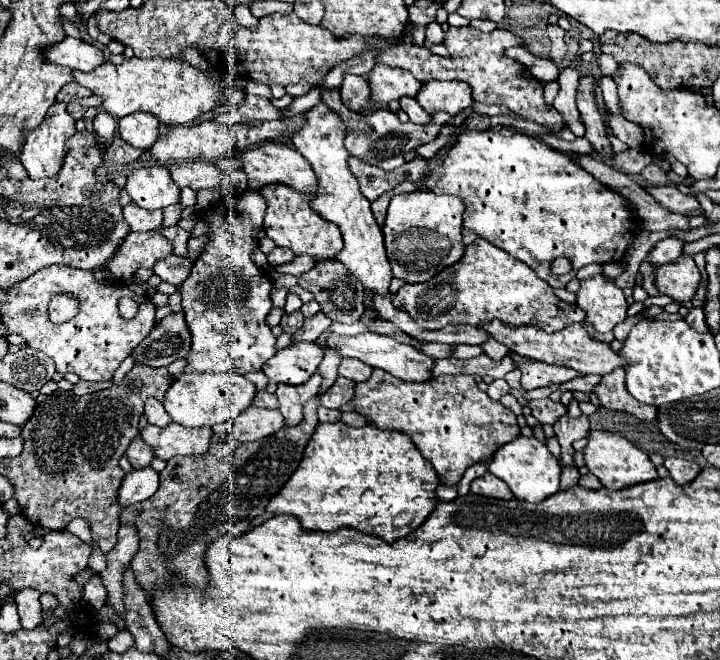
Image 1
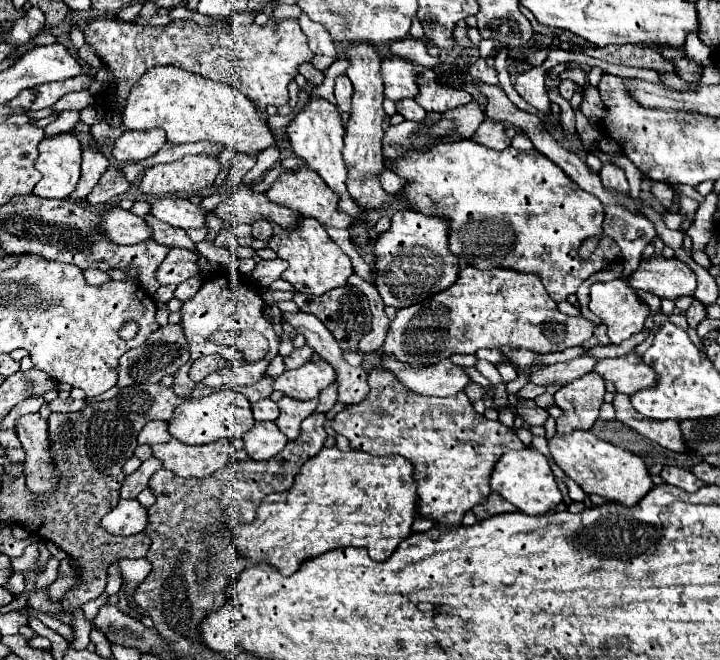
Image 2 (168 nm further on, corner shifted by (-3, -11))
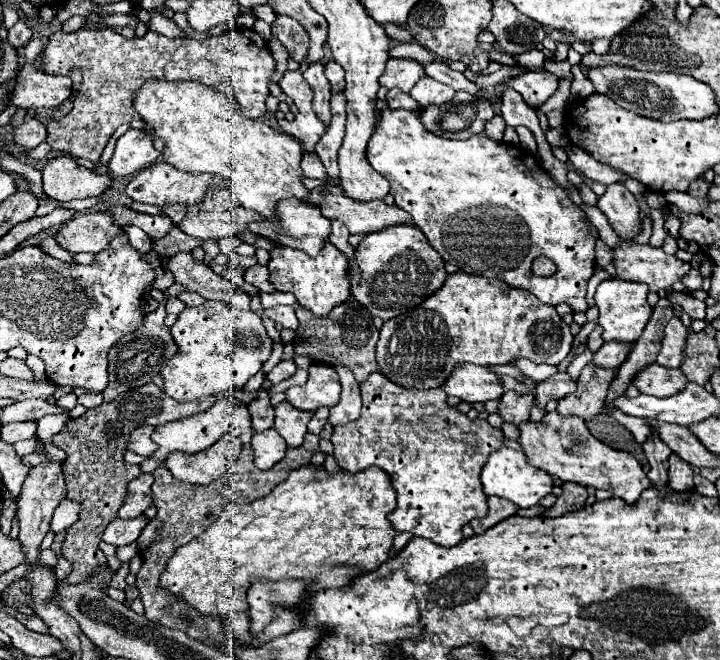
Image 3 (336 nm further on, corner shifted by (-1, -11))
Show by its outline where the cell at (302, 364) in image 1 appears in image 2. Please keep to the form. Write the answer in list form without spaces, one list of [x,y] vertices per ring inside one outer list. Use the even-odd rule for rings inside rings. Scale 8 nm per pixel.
[[[308,361],[298,369],[284,371],[274,379],[274,389],[292,399],[314,399],[318,393],[334,381],[336,373],[326,361]]]

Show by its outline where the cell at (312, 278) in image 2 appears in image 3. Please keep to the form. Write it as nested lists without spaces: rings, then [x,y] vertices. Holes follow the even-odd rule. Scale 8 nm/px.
[[[332,243],[324,245],[324,251],[320,255],[310,257],[304,251],[298,249],[272,249],[272,259],[268,263],[270,269],[270,283],[276,287],[276,291],[292,291],[296,295],[296,301],[300,307],[312,311],[316,317],[328,317],[328,313],[350,299],[350,283],[346,279],[348,269],[348,257],[340,253]]]

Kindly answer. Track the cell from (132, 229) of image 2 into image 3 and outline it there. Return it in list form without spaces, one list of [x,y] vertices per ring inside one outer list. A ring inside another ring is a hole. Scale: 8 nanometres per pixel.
[[[86,213],[64,223],[54,233],[54,239],[70,253],[98,253],[108,247],[116,233],[122,233],[122,229],[108,219],[108,213]]]

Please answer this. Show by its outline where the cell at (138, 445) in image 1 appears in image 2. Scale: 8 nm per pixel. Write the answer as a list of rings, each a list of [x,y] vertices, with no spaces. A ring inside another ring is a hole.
[[[150,457],[146,461],[142,461],[142,465],[124,479],[122,483],[122,491],[120,491],[120,497],[122,499],[134,499],[140,491],[144,491],[148,487],[148,481],[150,477],[162,469],[162,461],[156,459],[156,457]]]

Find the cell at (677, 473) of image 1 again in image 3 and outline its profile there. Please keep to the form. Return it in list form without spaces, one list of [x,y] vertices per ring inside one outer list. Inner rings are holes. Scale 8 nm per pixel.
[[[674,453],[670,455],[668,475],[670,475],[670,487],[674,491],[690,491],[690,489],[694,489],[694,481],[692,481],[694,471],[692,471],[692,467]]]

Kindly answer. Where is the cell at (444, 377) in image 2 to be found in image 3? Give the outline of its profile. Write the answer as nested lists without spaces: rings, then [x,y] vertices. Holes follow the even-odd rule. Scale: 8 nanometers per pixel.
[[[464,363],[464,367],[456,367],[452,379],[444,383],[444,391],[446,395],[454,395],[468,403],[486,403],[504,395],[502,381],[496,373],[492,373],[488,367],[468,363]]]

